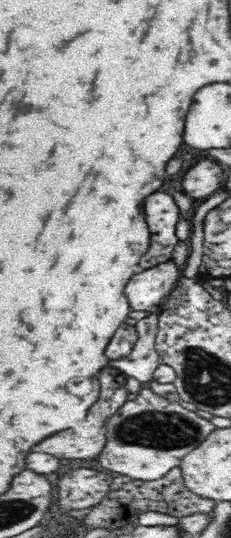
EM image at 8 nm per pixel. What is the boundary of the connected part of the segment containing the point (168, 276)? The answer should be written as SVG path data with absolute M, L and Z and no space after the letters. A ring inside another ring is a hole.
M173 260L143 269L126 285L126 298L134 311L158 312L159 307L174 289L181 274Z

